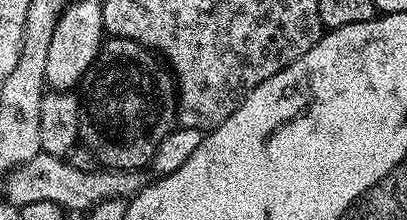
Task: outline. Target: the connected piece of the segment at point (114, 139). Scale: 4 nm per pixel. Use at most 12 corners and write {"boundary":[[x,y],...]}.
{"boundary":[[109,36],[79,94],[83,148],[151,166],[178,125],[171,68]]}

